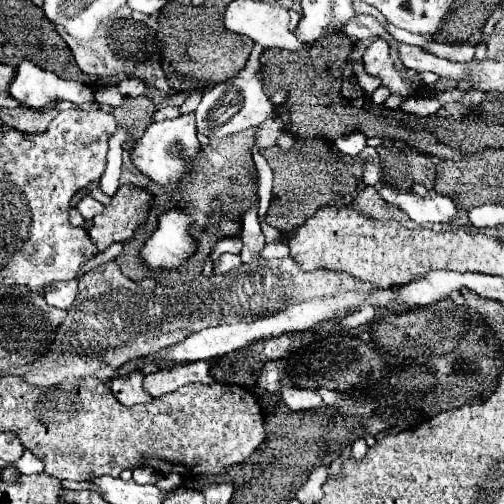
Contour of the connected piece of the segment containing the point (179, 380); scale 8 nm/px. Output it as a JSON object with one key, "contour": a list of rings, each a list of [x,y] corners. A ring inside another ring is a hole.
{"contour":[[[211,360],[167,366],[153,374],[145,375],[143,389],[153,398],[159,398],[159,396],[163,396],[167,392],[175,392],[179,386],[185,386],[191,382],[213,384],[215,380],[209,376],[209,368],[211,368]]]}

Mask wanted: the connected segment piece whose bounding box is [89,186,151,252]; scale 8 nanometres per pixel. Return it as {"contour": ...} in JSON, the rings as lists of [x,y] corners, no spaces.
{"contour":[[[119,188],[111,204],[93,218],[89,236],[97,252],[105,252],[113,242],[125,242],[149,212],[151,196],[141,188]]]}

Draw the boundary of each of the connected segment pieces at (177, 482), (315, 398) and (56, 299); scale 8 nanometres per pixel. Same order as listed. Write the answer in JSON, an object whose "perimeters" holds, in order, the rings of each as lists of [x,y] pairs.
{"perimeters":[[[[167,474],[167,476],[161,476],[157,480],[157,484],[163,490],[177,490],[181,486],[181,476],[179,474]]],[[[285,380],[281,382],[281,396],[285,404],[291,410],[313,410],[321,406],[321,396],[315,390],[303,390],[303,388],[293,388]]],[[[77,280],[51,284],[51,288],[47,288],[47,292],[45,292],[47,304],[61,308],[61,310],[67,310],[73,304],[75,296],[77,296]]]]}

